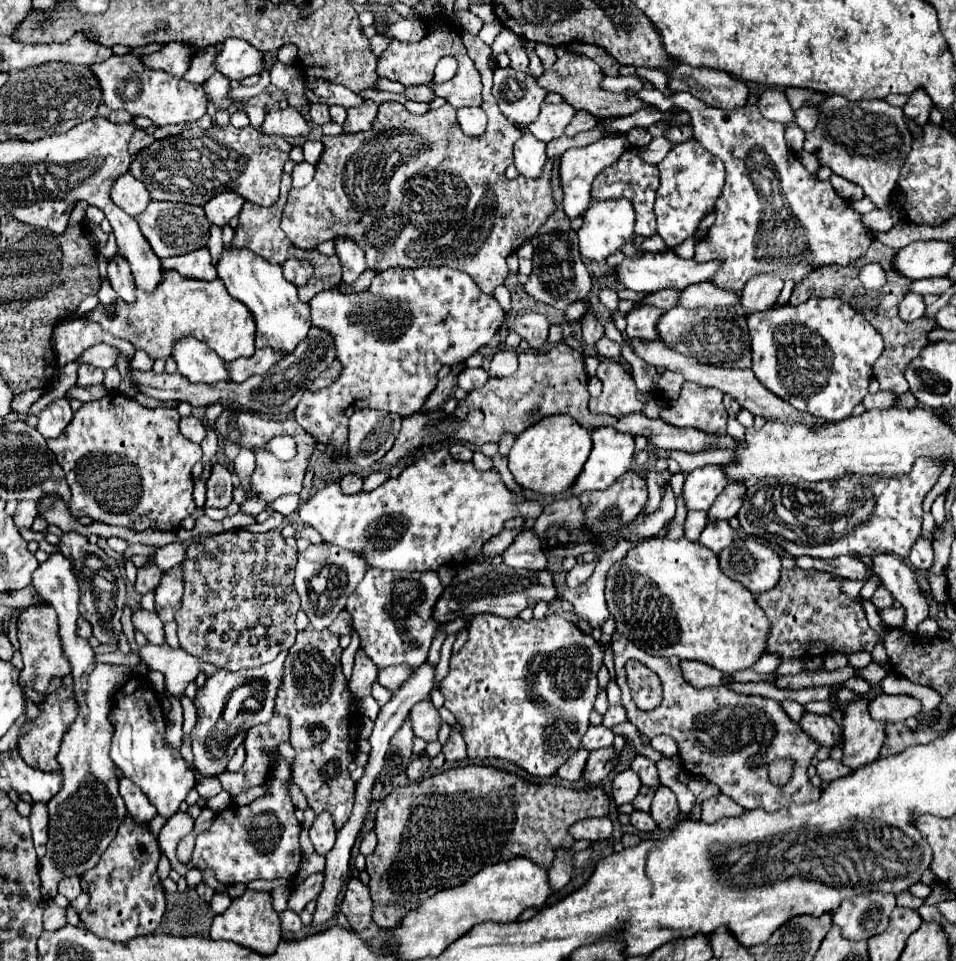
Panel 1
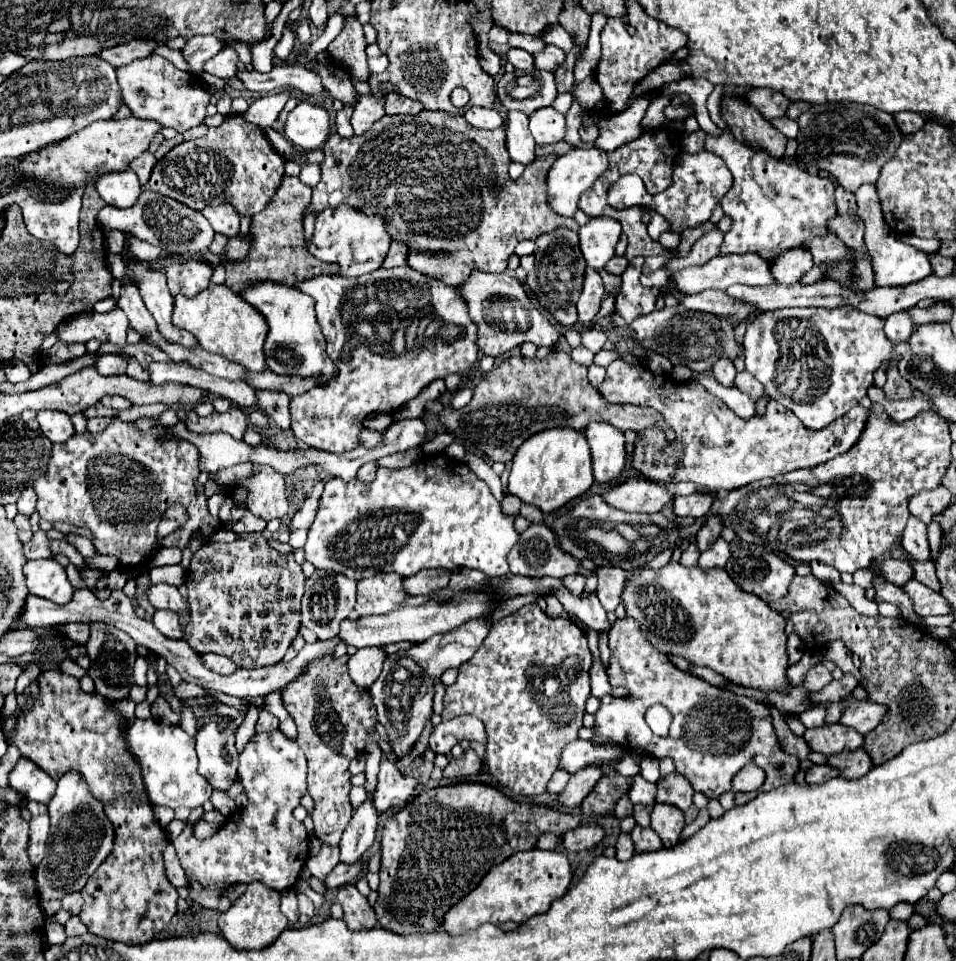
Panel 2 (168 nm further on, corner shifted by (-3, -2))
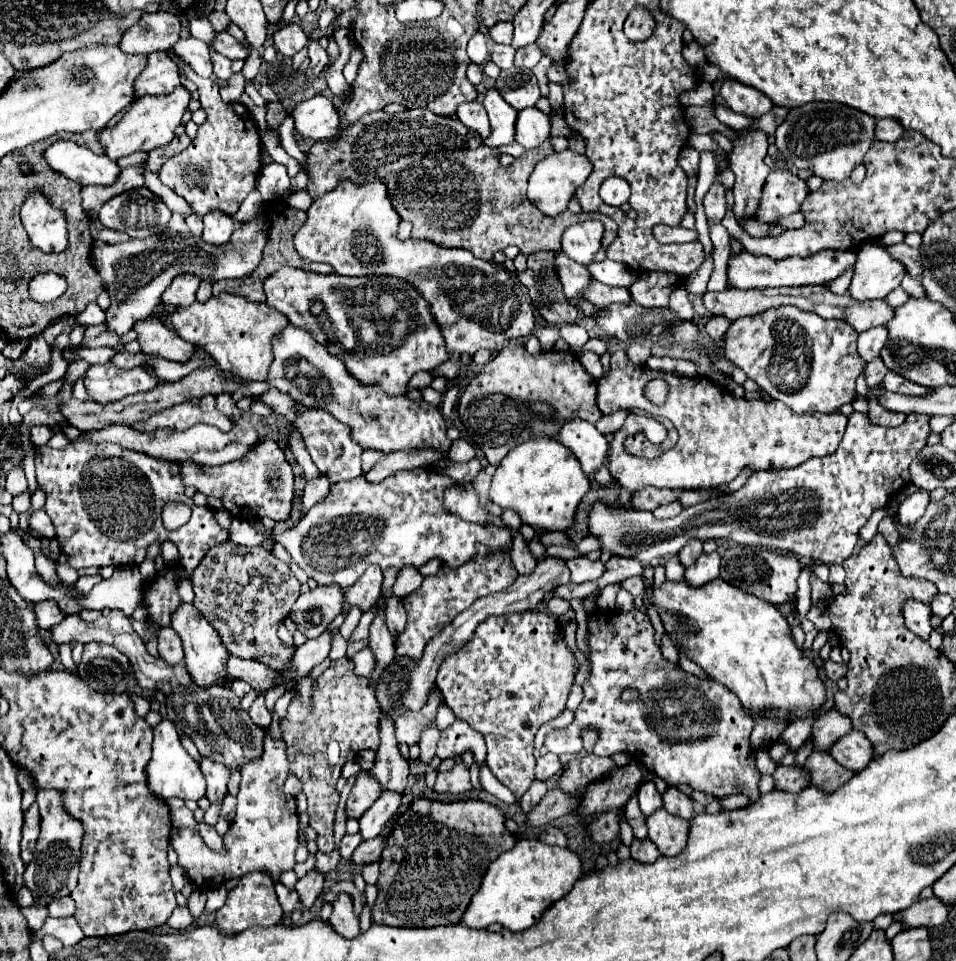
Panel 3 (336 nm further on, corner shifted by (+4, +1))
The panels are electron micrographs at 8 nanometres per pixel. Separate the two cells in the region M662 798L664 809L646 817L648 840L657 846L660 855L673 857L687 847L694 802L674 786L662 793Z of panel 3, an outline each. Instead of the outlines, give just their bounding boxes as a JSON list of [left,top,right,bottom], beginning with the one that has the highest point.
[[662,786,694,821],[646,809,691,856]]

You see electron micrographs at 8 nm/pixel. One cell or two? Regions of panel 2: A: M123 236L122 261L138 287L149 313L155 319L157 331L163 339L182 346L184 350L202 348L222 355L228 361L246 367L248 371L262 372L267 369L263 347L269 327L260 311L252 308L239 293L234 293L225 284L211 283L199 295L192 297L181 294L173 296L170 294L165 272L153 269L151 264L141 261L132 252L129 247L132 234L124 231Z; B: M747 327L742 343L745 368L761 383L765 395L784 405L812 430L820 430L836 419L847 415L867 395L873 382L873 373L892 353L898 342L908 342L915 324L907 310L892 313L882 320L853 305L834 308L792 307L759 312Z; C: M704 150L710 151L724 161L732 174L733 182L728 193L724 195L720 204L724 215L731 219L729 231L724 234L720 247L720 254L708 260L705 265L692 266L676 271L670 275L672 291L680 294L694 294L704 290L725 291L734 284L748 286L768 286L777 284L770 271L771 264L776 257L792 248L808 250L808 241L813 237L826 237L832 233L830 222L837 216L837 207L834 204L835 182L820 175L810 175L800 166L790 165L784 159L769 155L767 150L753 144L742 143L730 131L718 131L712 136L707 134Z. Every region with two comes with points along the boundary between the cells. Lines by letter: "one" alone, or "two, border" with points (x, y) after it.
A: two, border (174, 296), (171, 321), (177, 326), (188, 330), (201, 347)
B: two, border (885, 320), (883, 326), (885, 334), (892, 341), (897, 342)
C: two, border (720, 254), (754, 253), (771, 263)

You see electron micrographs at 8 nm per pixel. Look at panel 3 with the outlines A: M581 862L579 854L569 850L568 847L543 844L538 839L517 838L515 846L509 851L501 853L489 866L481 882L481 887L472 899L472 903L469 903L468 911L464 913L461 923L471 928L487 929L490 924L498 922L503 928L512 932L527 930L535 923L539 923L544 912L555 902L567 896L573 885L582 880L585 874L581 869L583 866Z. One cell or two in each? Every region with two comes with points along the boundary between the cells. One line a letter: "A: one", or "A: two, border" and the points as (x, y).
A: one

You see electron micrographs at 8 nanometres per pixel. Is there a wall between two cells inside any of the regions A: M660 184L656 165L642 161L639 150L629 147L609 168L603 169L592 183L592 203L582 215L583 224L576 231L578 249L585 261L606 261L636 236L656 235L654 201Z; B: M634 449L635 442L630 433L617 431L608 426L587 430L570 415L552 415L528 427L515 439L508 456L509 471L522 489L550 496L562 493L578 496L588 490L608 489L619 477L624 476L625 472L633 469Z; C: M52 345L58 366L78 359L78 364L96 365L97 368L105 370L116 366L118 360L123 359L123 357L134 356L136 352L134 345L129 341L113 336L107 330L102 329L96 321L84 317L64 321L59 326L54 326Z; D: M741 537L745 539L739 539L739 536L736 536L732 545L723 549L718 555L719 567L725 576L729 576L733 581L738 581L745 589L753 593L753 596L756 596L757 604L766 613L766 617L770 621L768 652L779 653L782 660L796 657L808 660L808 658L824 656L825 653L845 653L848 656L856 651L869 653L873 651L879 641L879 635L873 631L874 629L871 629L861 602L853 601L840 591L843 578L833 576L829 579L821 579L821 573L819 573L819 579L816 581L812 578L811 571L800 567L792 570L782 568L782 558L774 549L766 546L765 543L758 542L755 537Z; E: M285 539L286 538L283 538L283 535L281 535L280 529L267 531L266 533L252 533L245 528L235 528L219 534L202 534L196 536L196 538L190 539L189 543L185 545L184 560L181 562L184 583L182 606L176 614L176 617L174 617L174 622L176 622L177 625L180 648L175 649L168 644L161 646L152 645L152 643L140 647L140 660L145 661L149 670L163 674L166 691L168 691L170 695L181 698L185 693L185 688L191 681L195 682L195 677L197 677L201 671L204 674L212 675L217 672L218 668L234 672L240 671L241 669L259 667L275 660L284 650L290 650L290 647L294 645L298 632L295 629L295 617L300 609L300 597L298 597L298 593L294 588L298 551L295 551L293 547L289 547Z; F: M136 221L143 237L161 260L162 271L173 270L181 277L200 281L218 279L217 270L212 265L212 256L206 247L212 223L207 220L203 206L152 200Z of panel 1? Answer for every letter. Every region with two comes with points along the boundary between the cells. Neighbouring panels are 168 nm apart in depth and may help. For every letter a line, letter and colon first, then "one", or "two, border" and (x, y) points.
A: two, border (592, 200), (624, 197), (633, 210), (633, 232), (636, 235)
B: two, border (590, 430), (591, 447), (589, 454), (581, 472), (570, 486), (569, 492)
C: two, border (123, 356), (111, 344), (98, 342), (89, 346), (78, 358)
D: two, border (782, 568), (777, 583), (756, 596)
E: two, border (179, 648), (203, 660), (212, 662), (218, 667)
F: two, border (205, 247), (197, 248), (185, 254), (168, 256), (161, 260)

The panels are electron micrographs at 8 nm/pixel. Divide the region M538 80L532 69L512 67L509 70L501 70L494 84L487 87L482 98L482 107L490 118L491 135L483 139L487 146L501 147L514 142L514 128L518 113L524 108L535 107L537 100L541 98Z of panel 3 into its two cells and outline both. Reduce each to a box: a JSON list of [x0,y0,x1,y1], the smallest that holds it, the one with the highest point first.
[[494,67,541,113],[482,84,518,147]]

